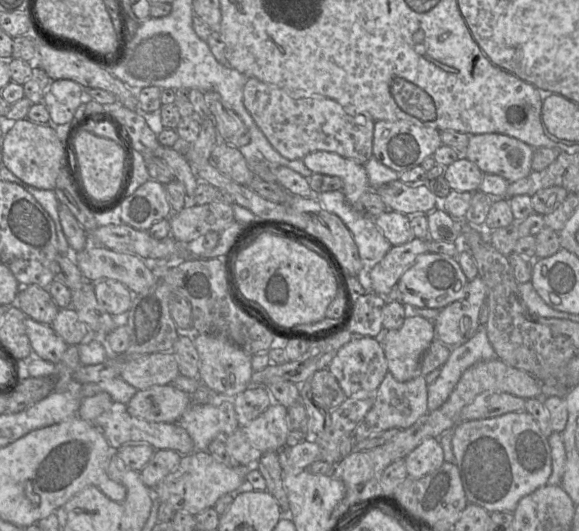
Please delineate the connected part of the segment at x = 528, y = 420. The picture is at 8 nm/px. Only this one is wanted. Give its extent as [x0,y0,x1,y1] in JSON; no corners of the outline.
[451,411,552,513]

